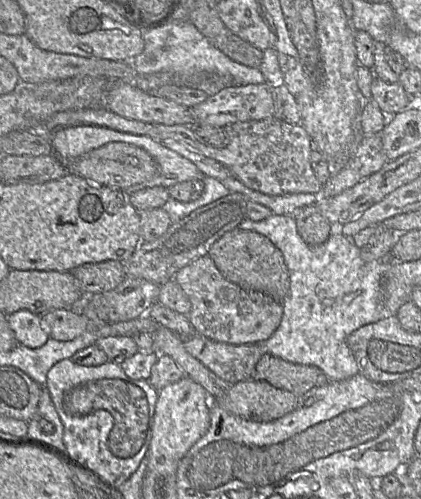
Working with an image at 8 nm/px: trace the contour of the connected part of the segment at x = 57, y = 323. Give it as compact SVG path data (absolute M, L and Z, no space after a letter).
M57 309L41 315L42 327L51 339L70 341L89 330L86 316L71 309Z

